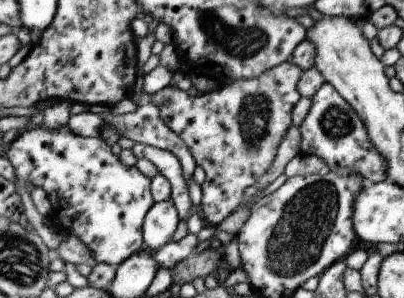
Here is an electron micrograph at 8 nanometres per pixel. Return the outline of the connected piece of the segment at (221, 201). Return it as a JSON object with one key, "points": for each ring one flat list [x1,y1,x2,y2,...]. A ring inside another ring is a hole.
{"points":[[284,62,275,68,266,70,262,75,252,79,226,81,213,92,190,96,174,86,152,94,152,102,160,100,160,119,166,127,174,132,186,144,197,166,206,173,206,180,201,185,202,205,198,211,210,226,222,224,245,200,244,190,256,185,258,180,270,170,275,160,278,146,292,125,292,112,300,100,298,82,303,74,302,68,294,62]]}

